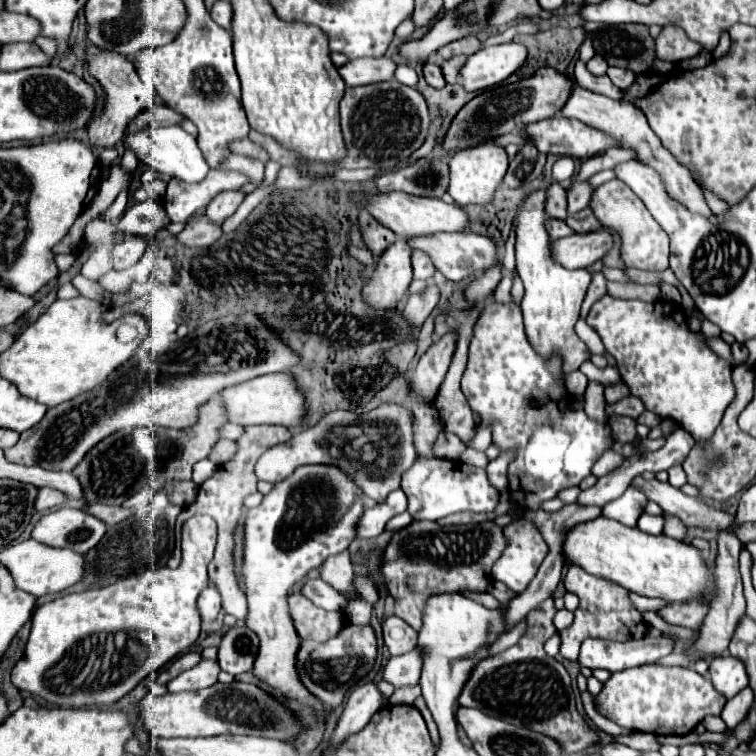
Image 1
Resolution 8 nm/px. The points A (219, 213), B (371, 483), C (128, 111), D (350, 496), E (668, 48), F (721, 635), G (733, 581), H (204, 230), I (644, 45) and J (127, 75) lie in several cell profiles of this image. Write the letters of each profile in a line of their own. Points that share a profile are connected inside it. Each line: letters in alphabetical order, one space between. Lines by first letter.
A
B
C J
D
E
F G
H
I

